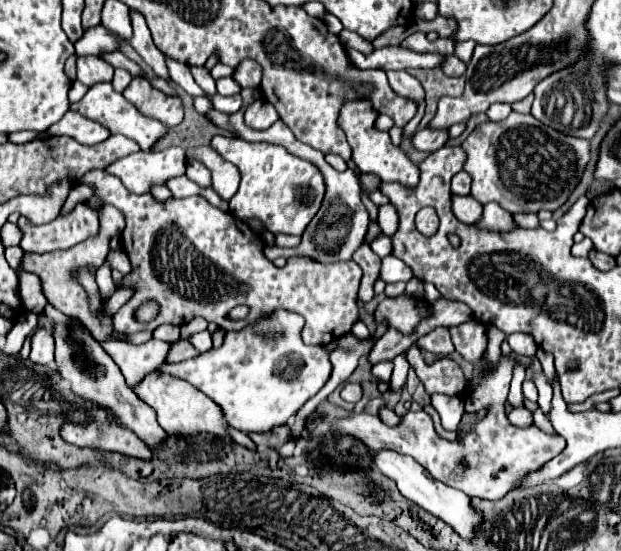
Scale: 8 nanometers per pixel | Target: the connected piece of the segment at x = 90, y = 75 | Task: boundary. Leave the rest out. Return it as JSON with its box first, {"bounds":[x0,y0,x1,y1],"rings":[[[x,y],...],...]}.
{"bounds":[76,56,112,84],"rings":[[[80,56],[76,62],[76,80],[82,84],[98,84],[112,80],[112,66],[98,56]]]}

